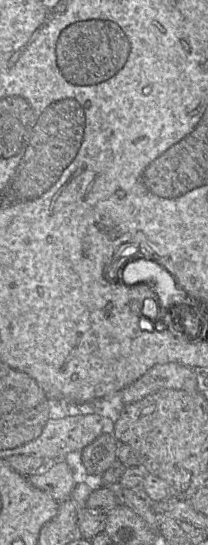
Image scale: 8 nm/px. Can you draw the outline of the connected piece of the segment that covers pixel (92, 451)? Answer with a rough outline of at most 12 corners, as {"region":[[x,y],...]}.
{"region":[[103,434],[82,450],[90,476],[117,459],[118,441]]}

